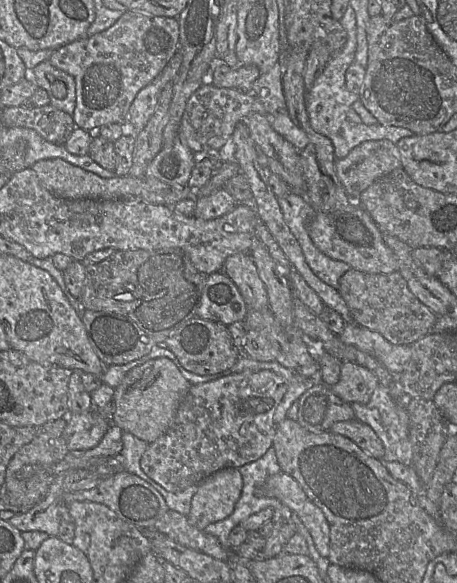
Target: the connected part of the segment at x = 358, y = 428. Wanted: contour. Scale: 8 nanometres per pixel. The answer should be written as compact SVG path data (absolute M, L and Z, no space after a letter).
M356 418L336 422L332 425L330 431L351 439L363 451L374 458L382 459L384 456L384 446L381 439L369 425Z

